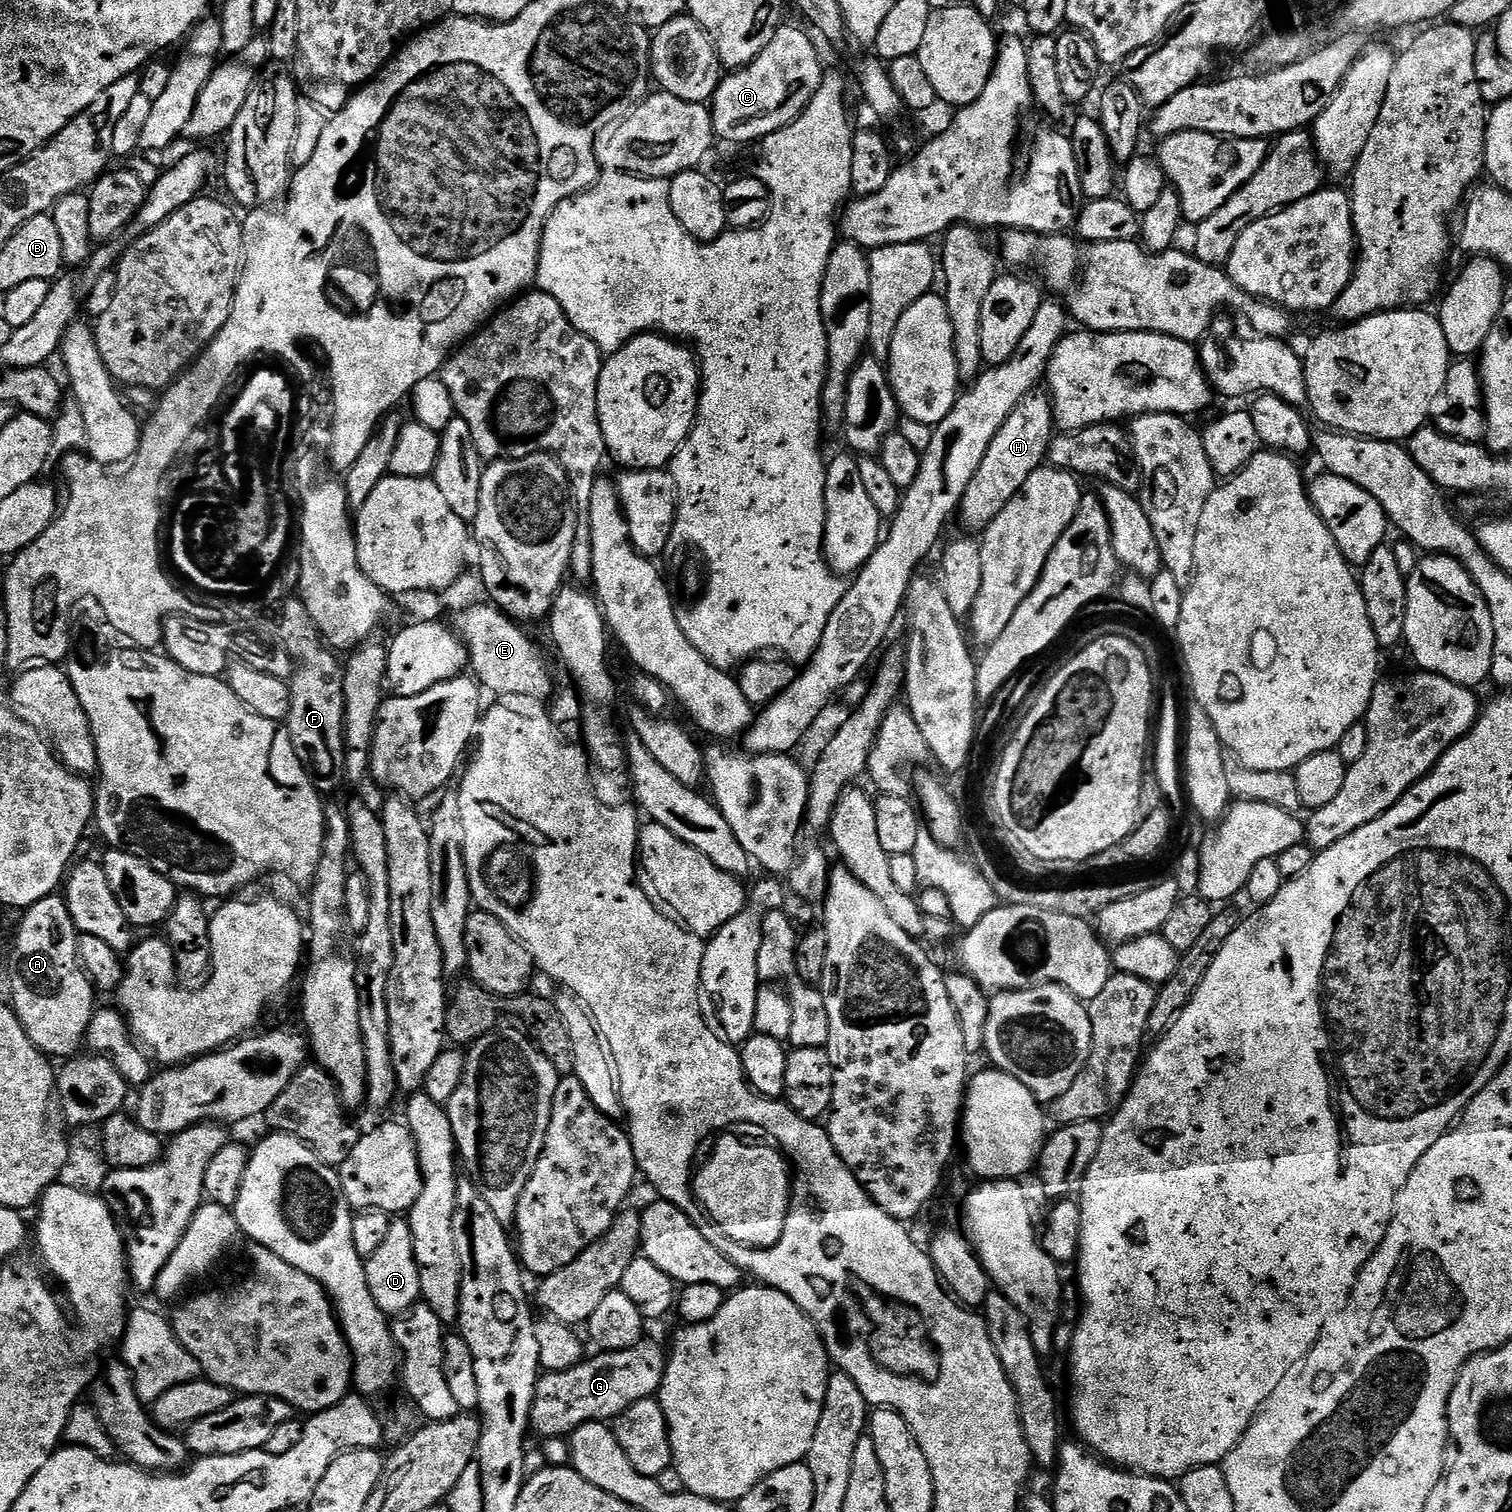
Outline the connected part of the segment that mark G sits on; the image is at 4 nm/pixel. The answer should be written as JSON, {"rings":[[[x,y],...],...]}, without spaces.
{"rings":[[[645,1338],[634,1346],[626,1346],[626,1350],[597,1351],[592,1355],[565,1372],[544,1372],[536,1381],[530,1428],[540,1438],[568,1438],[584,1424],[615,1421],[634,1402],[651,1400],[659,1393],[668,1357],[665,1345],[663,1348],[658,1341]]]}

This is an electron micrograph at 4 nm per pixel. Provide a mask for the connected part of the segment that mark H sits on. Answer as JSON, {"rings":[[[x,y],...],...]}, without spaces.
{"rings":[[[1033,394],[1024,396],[1018,406],[1006,418],[1002,430],[994,434],[990,446],[986,450],[986,458],[982,458],[982,466],[974,474],[970,486],[966,486],[966,494],[962,498],[959,511],[964,512],[964,524],[968,528],[983,530],[990,521],[1026,486],[1026,478],[1034,474],[1045,463],[1048,447],[1054,435],[1052,419],[1052,402],[1047,395]]]}

